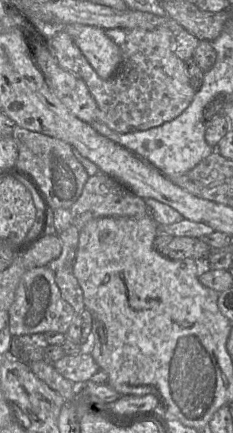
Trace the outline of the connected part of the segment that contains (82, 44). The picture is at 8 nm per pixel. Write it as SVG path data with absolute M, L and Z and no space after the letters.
M49 23L33 25L43 33L56 33L58 31L66 32L73 39L74 43L100 78L109 79L118 71L121 64L121 51L117 44L105 34L105 30L80 24Z

